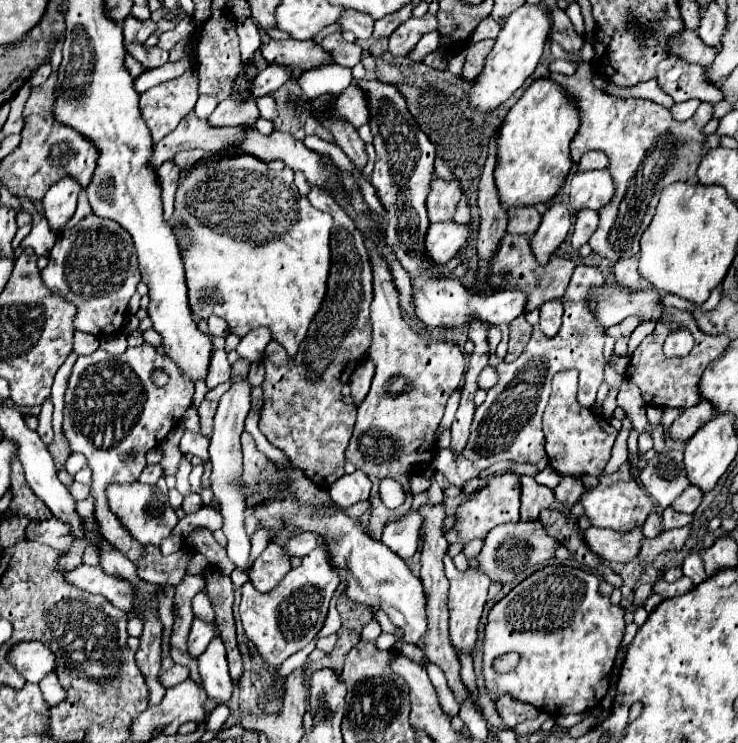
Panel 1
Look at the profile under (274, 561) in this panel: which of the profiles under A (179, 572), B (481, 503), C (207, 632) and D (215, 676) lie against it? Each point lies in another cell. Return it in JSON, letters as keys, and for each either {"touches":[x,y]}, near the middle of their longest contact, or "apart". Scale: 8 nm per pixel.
{"A":"apart","B":"apart","C":"apart","D":"apart"}

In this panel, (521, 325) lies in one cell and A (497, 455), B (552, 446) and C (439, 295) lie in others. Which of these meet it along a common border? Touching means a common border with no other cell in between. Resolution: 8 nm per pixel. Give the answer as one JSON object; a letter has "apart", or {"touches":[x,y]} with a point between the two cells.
{"A":{"touches":[524,346]},"B":"apart","C":{"touches":[515,317]}}

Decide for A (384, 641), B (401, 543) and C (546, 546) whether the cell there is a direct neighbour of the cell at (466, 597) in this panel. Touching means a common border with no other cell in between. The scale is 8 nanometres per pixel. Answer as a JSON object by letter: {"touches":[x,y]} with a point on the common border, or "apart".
{"A":"apart","B":"apart","C":{"touches":[484,573]}}

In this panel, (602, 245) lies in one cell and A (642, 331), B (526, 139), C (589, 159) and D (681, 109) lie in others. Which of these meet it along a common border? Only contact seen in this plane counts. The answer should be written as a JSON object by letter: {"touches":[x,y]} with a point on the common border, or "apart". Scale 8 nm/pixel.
{"A":"apart","B":{"touches":[575,108]},"C":{"touches":[597,150]},"D":{"touches":[684,120]}}

